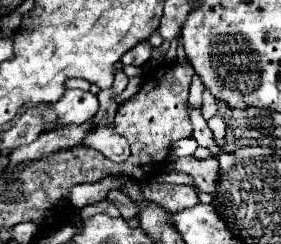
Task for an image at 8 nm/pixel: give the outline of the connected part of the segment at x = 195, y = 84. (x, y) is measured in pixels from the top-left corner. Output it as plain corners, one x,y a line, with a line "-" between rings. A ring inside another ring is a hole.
194,75
192,77
192,85
190,85
190,97
188,97
188,101
190,101
192,107
200,109
200,105
202,105
202,89
204,89
202,79
198,75

